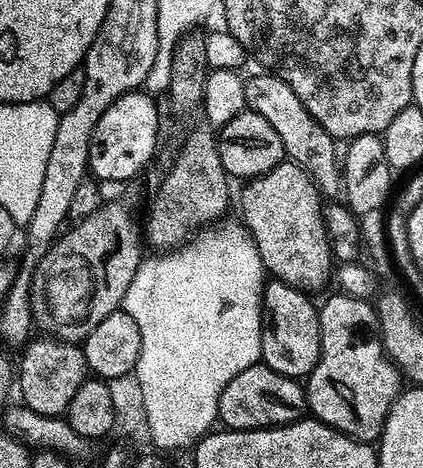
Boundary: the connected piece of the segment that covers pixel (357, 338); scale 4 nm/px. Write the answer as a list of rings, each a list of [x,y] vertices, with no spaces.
[[[335,292],[318,307],[319,359],[305,379],[307,408],[320,422],[358,442],[374,443],[389,408],[401,393],[401,375],[383,351],[375,324],[375,307],[366,298]]]

